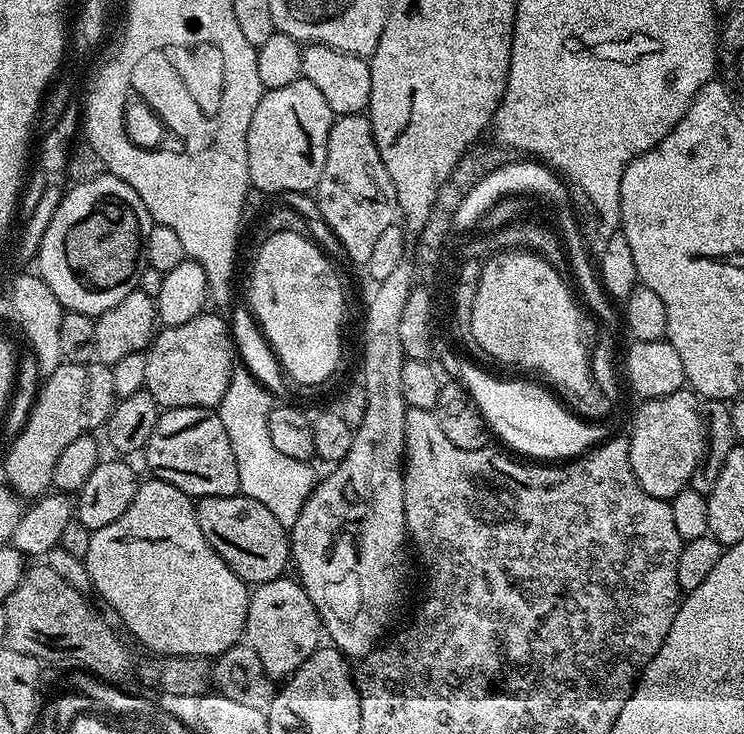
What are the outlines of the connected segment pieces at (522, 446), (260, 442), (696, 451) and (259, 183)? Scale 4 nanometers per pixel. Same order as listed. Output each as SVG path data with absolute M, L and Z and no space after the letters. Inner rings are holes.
M482 372L477 376L476 383L471 384L470 390L489 429L495 435L497 432L509 444L507 447L521 457L535 458L540 462L564 462L589 451L605 439L603 423L589 422L577 416L557 397L556 401L546 389L536 384L499 380L488 372Z
M243 366L232 369L232 381L218 406L222 426L230 438L234 450L234 462L238 462L240 492L254 498L282 522L285 530L291 530L306 498L318 483L318 475L306 460L286 458L270 439L270 410L274 407L273 393L263 387Z
M687 387L674 394L644 400L628 436L630 466L646 494L669 502L692 482L692 475L704 452L702 400Z
M306 79L290 82L290 86L278 86L265 91L264 97L254 106L254 118L250 118L250 130L246 134L248 178L251 187L265 194L287 192L311 193L322 178L322 166L326 166L326 146L334 114L326 106L326 98Z

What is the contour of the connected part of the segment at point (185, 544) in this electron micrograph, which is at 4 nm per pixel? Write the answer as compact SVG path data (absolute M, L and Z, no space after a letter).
M148 478L134 494L134 502L126 506L122 518L114 518L110 526L92 533L90 550L82 558L91 587L116 611L116 616L152 652L164 658L185 656L221 656L228 648L241 643L248 617L249 585L222 562L222 558L206 542L202 526L198 526L196 505L178 486L165 480Z

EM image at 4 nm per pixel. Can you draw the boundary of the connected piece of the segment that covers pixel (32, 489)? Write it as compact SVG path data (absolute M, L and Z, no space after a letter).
M62 362L54 374L43 377L36 400L24 428L11 437L12 445L4 456L4 476L7 487L24 498L39 498L52 488L54 462L62 450L79 436L91 433L92 428L107 425L108 415L118 397L114 390L111 367L99 362L70 364Z

